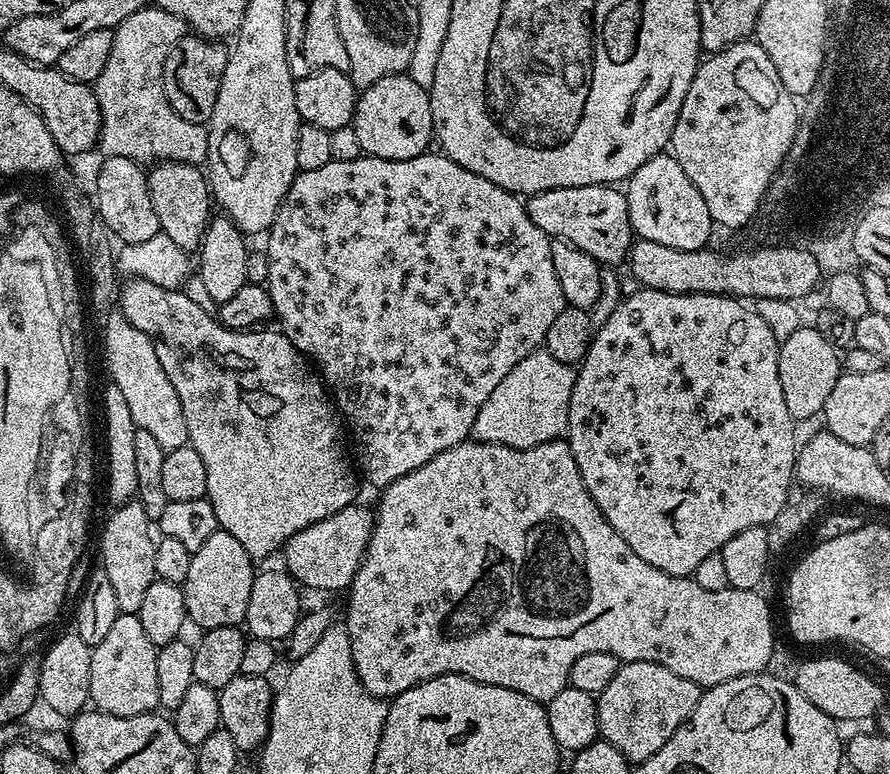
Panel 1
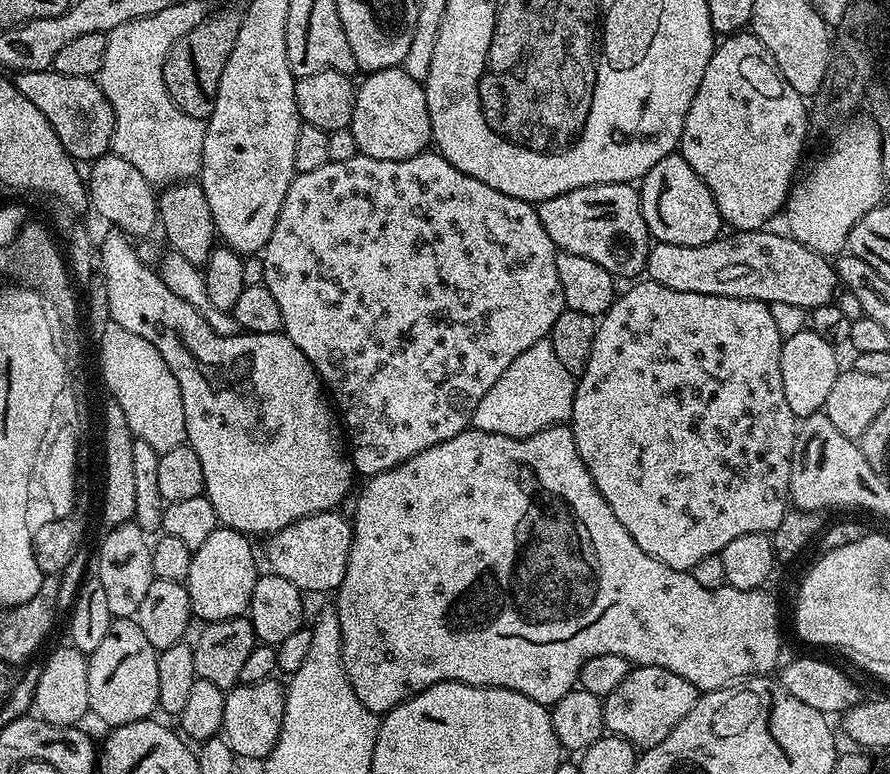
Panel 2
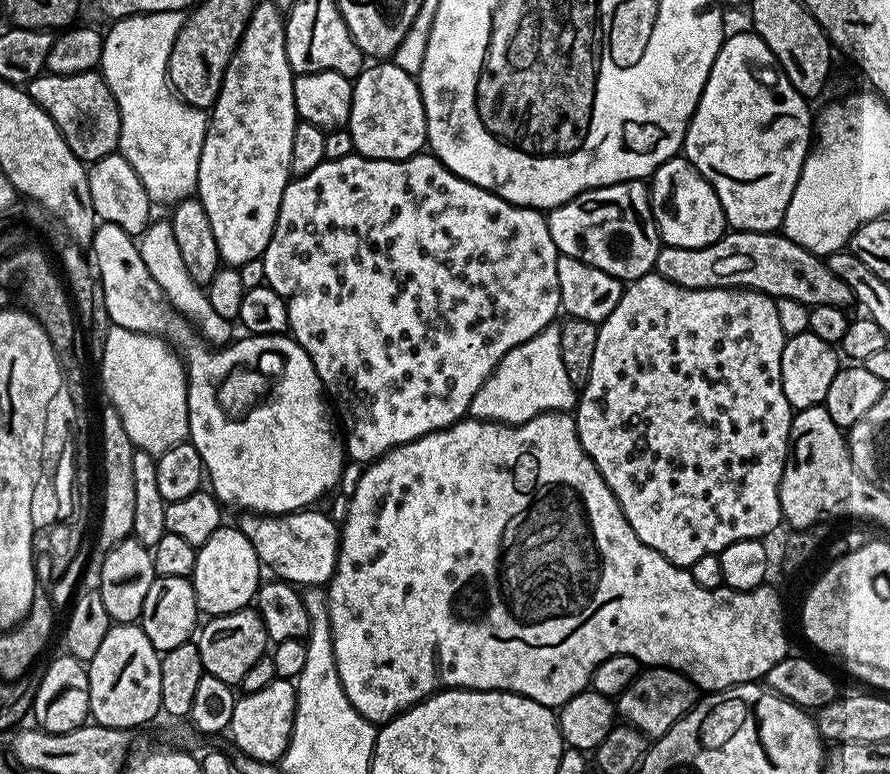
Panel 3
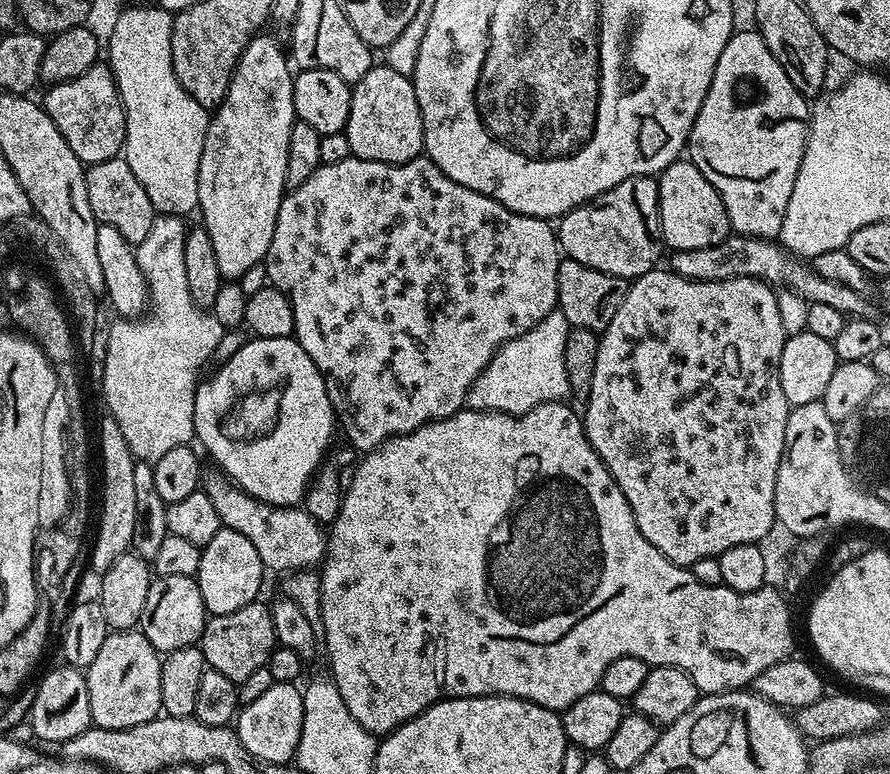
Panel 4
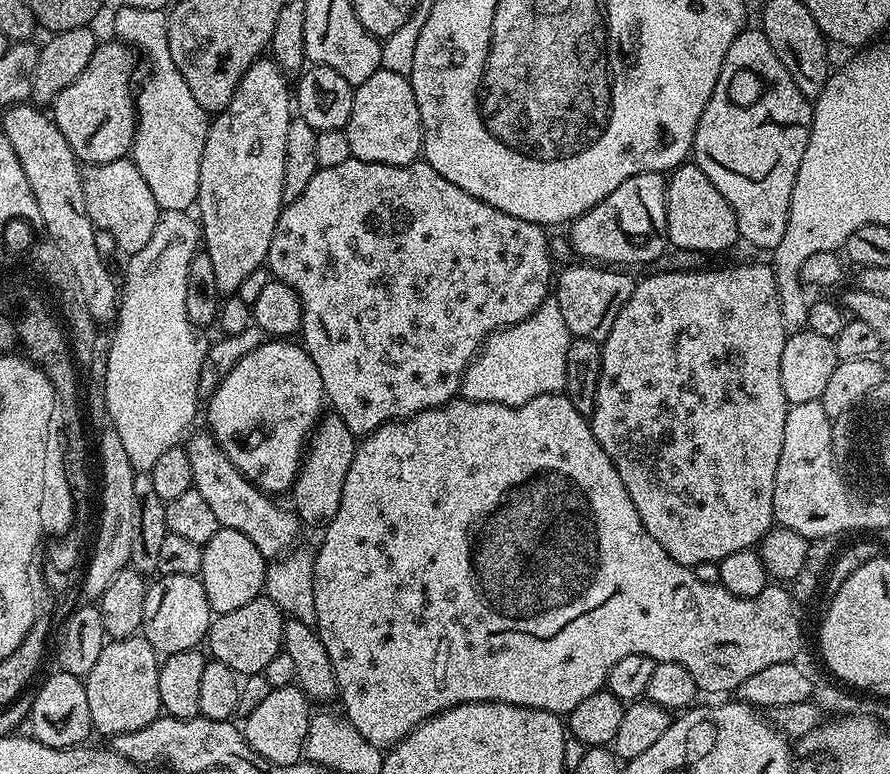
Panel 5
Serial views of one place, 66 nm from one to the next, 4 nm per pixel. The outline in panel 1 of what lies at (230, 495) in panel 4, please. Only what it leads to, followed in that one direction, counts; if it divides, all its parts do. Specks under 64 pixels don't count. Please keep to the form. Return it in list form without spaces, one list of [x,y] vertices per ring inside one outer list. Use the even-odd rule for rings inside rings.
[[[354,502],[338,510],[338,514],[330,518],[306,526],[306,530],[294,534],[284,544],[283,567],[297,585],[305,589],[308,587],[316,592],[343,593],[352,584],[354,574],[358,574],[358,566],[370,542],[373,519],[374,512],[371,507],[359,508],[359,503]]]

